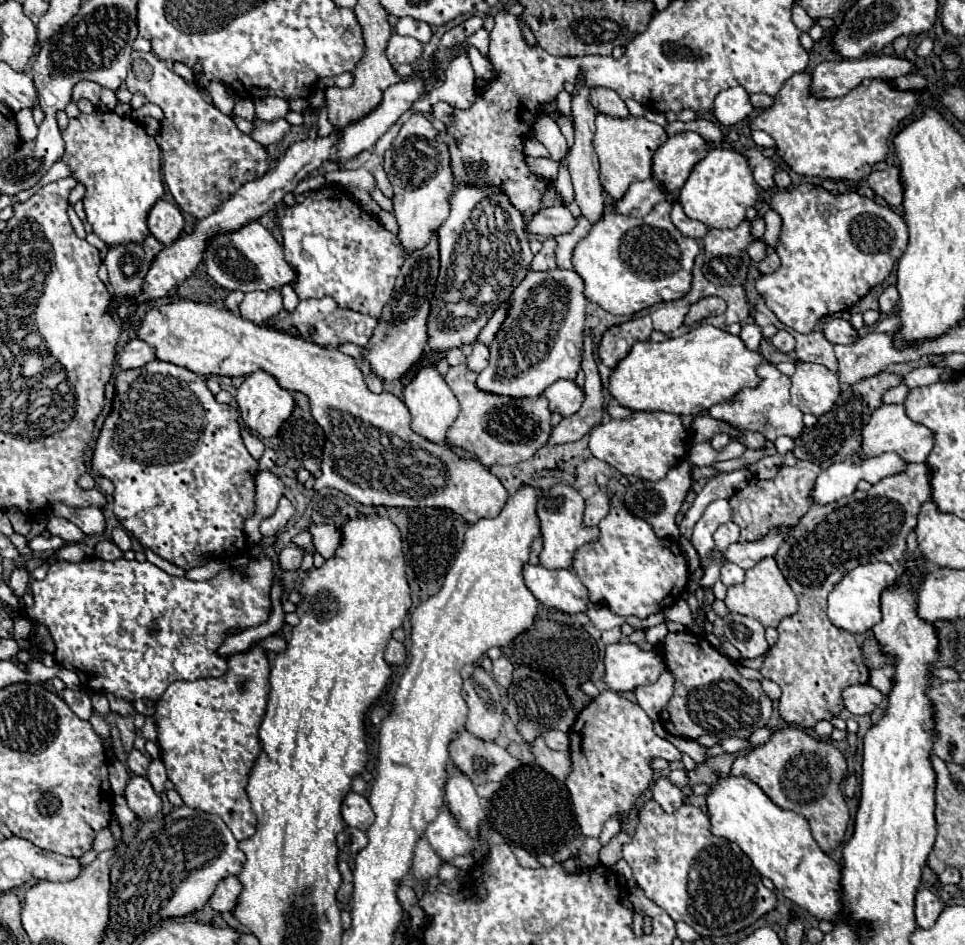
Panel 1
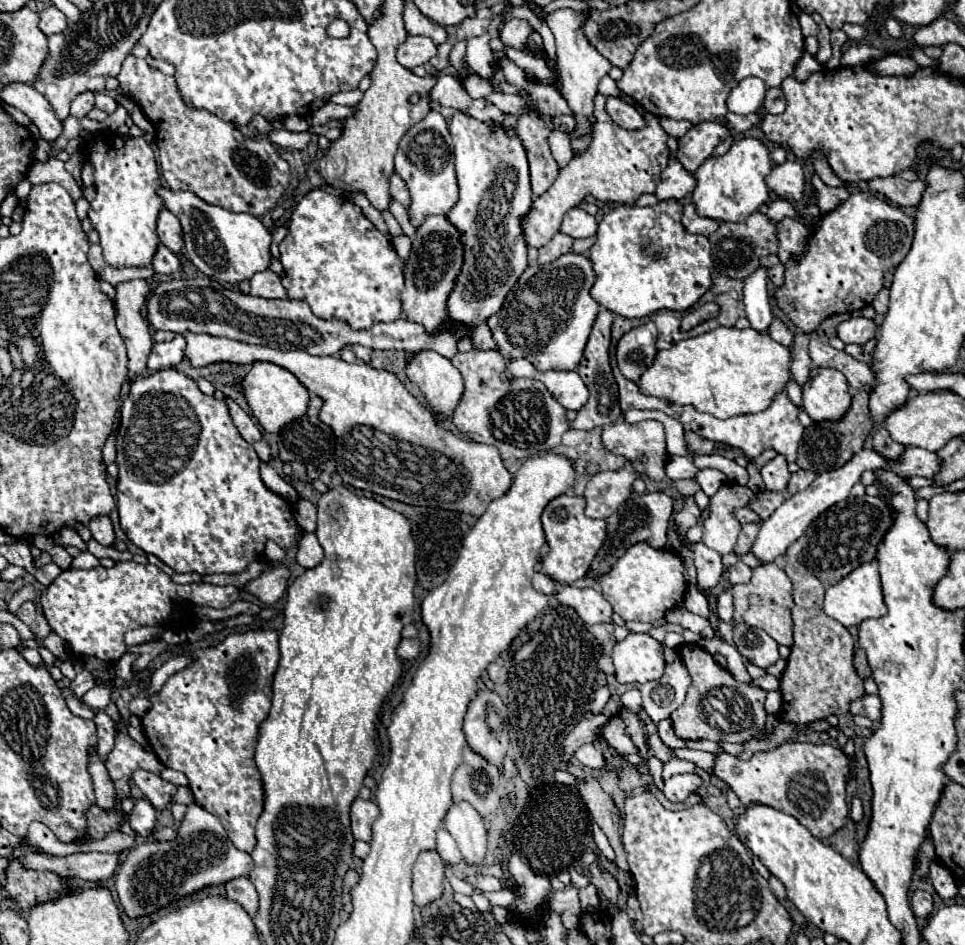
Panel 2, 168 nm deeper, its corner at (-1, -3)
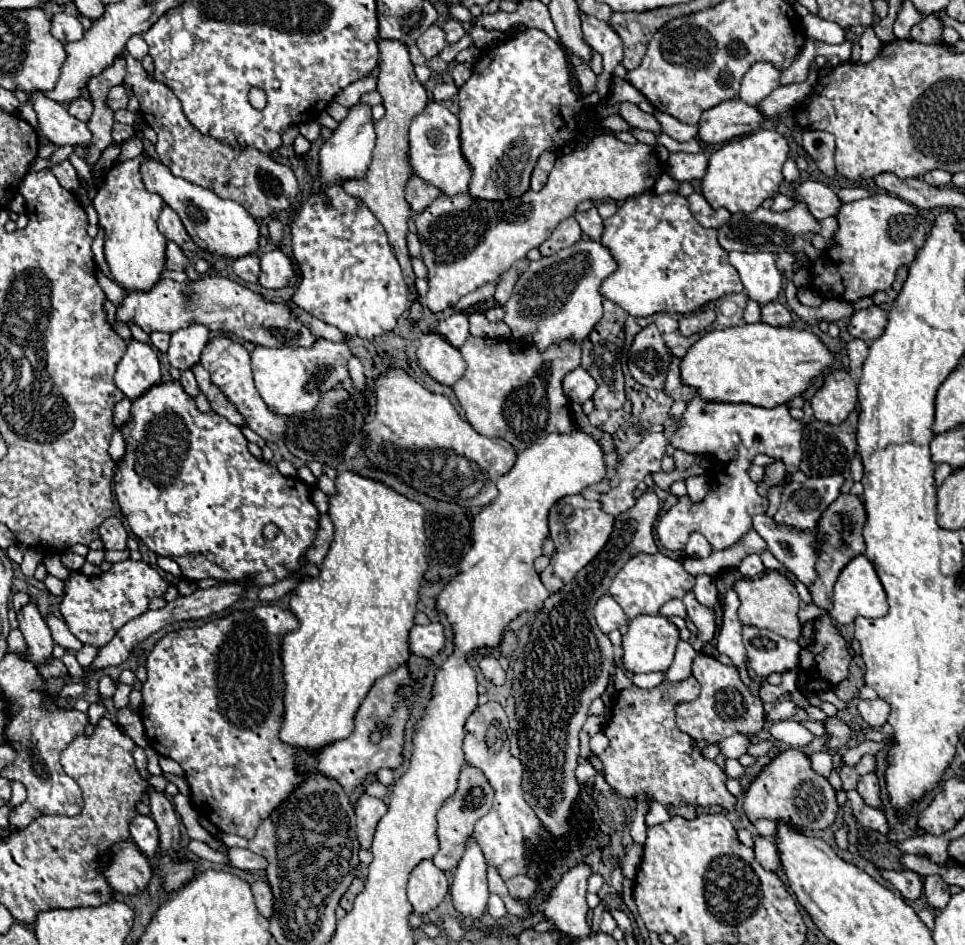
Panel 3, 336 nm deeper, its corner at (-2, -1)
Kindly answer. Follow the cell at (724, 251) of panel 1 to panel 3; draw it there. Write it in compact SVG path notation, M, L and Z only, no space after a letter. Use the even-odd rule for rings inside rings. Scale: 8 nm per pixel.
M796 202L794 208L786 212L772 212L766 208L756 208L750 214L732 214L730 222L718 228L718 242L724 246L726 252L740 250L740 252L788 252L798 254L804 252L810 262L816 262L822 256L822 250L812 246L814 234L820 234L820 222L810 214L808 206L804 202Z

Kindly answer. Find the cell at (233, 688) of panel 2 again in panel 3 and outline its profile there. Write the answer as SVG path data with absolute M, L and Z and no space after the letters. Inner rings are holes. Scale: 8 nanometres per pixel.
M258 606L254 610L236 610L232 612L228 618L216 618L216 620L210 620L202 626L194 626L194 628L180 628L176 632L168 632L162 640L156 642L156 646L152 648L152 652L148 654L146 658L146 670L148 670L148 680L142 684L142 696L144 696L144 702L140 706L140 716L142 716L142 722L144 722L144 728L146 728L146 738L148 738L148 746L154 748L160 756L166 756L166 758L172 758L176 760L182 768L184 768L184 776L186 776L186 782L190 784L190 792L192 792L192 806L194 810L208 818L216 828L220 828L222 832L228 832L228 834L236 834L236 836L242 836L242 838L254 838L256 834L256 828L262 824L264 818L270 816L270 812L274 808L278 808L308 776L312 774L322 774L330 780L336 780L346 794L352 794L352 790L356 786L360 786L368 774L376 774L380 768L398 768L404 758L402 758L402 750L404 750L404 726L410 718L410 710L412 710L412 700L406 698L406 696L400 696L398 690L400 688L412 688L414 686L414 680L410 678L410 672L408 672L408 666L398 666L396 670L392 670L390 674L378 678L374 682L374 686L370 688L370 692L366 694L364 702L360 704L360 708L356 710L356 716L354 716L354 732L346 738L346 740L338 740L338 742L332 742L328 746L322 746L320 750L316 752L310 752L310 750L304 750L304 748L296 748L292 744L284 744L280 740L280 726L282 726L282 720L284 720L284 678L282 678L282 658L280 658L280 650L282 650L282 636L296 630L300 626L298 618L290 612L290 610L282 610L280 606ZM380 728L380 740L378 742L370 742L370 734Z

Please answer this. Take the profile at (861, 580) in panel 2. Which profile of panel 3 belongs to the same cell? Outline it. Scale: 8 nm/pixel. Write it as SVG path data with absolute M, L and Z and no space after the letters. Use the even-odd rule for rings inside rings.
M864 554L852 558L840 572L836 584L834 584L834 606L830 610L830 616L838 622L838 624L852 624L858 616L866 616L866 618L878 618L888 614L888 602L886 602L886 592L884 586L880 582L880 578L876 576L874 566L868 562L868 558Z

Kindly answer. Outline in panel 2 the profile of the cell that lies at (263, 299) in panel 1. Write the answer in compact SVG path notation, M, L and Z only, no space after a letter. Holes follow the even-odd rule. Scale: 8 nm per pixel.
M271 270L257 272L251 278L251 296L267 298L267 300L285 300L287 298L281 278L277 274L273 274Z

